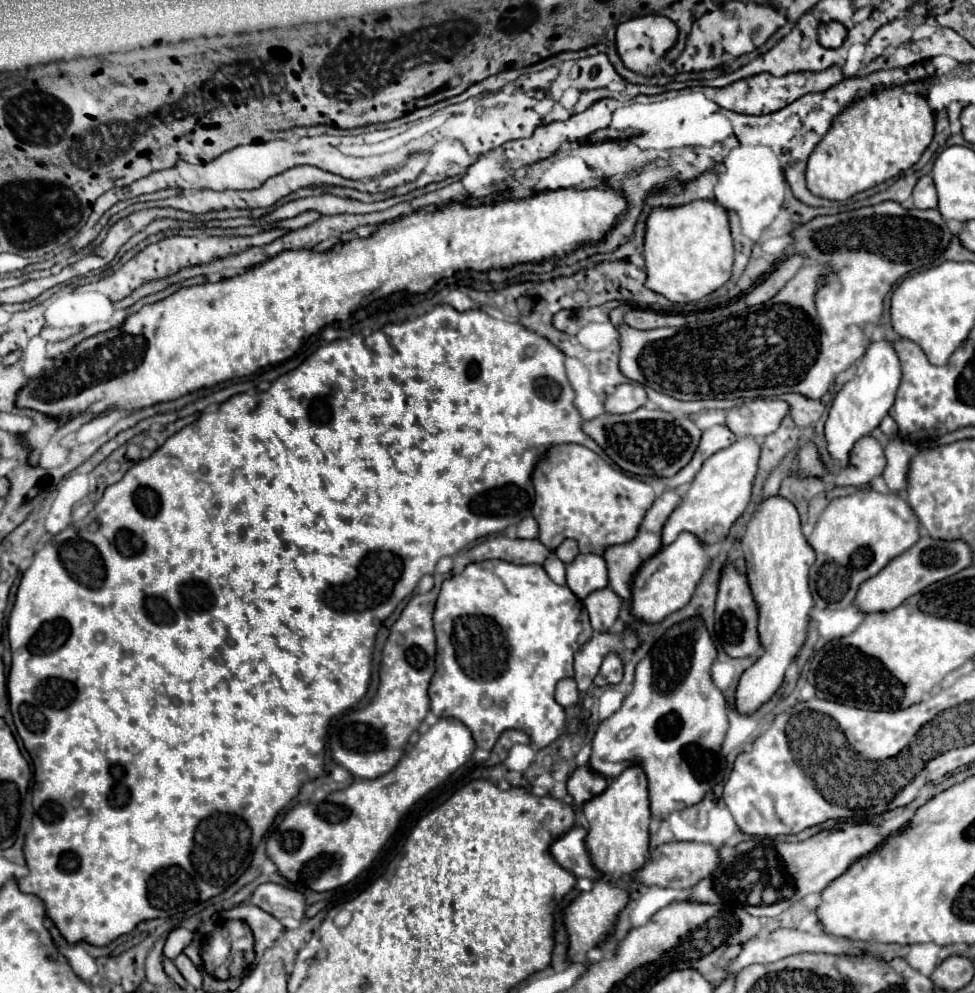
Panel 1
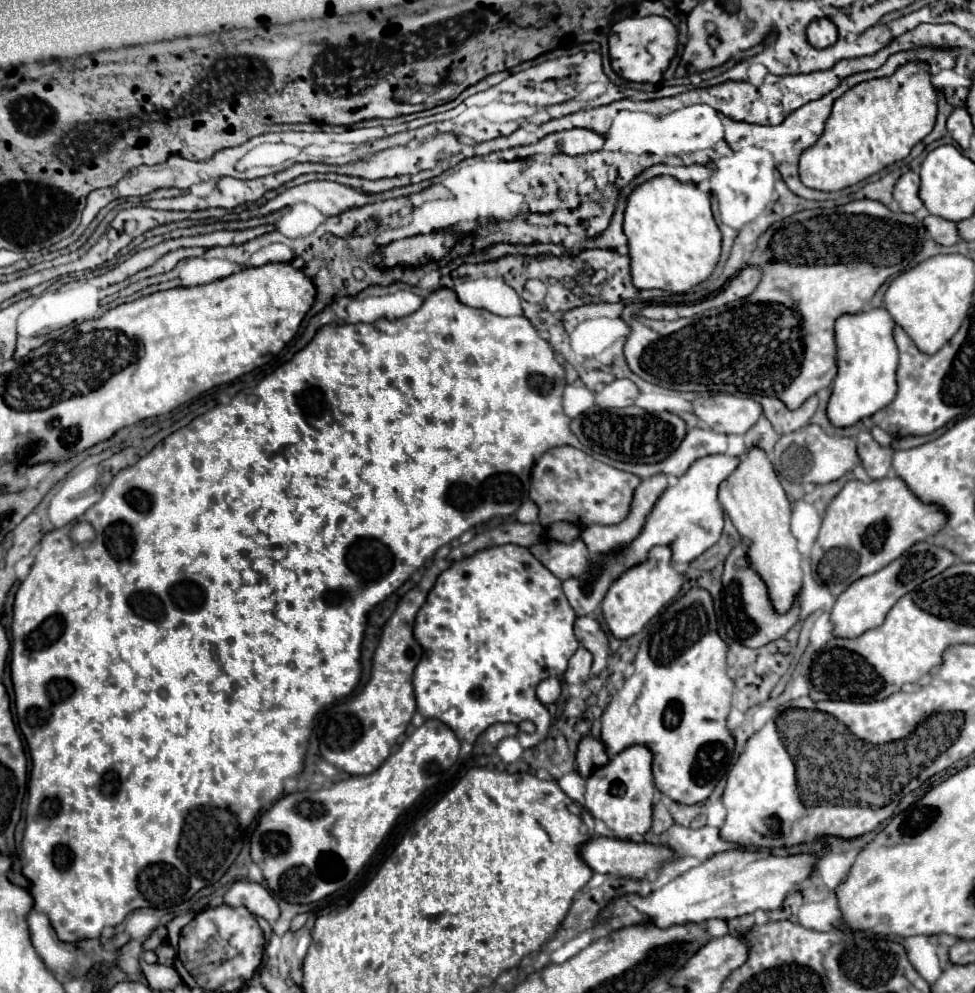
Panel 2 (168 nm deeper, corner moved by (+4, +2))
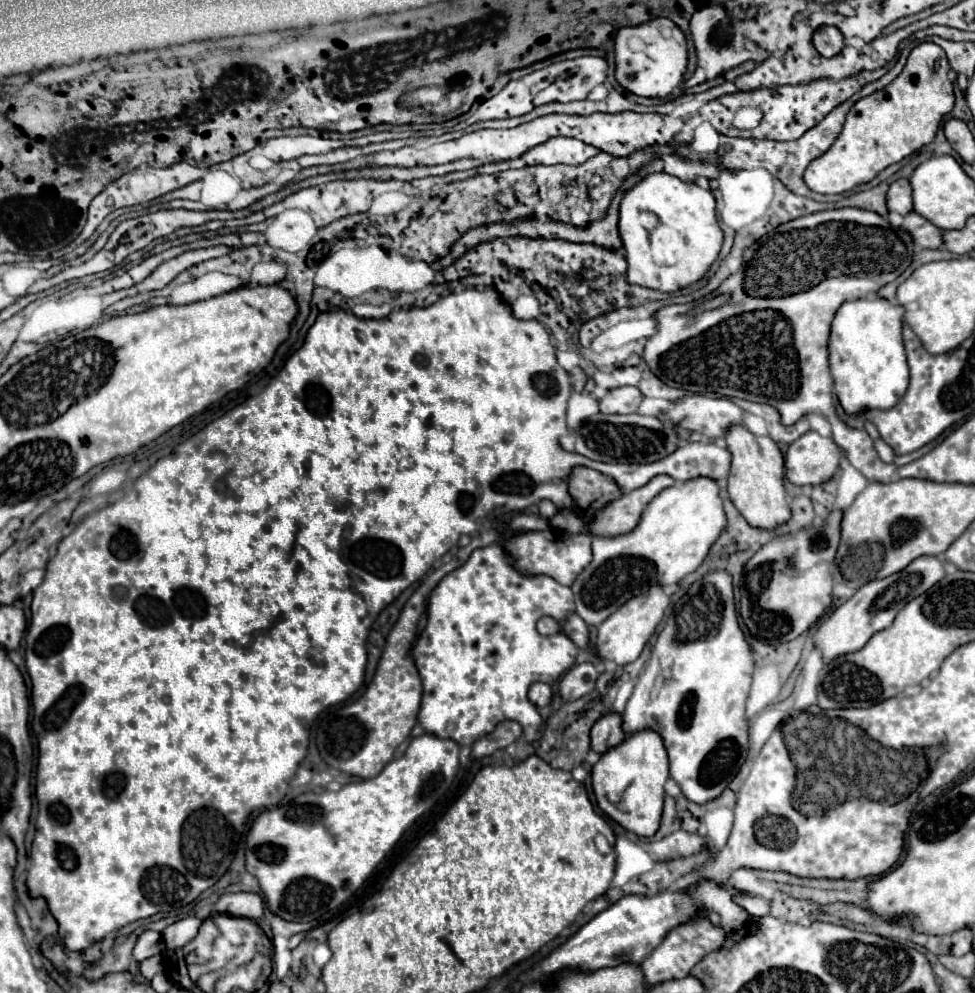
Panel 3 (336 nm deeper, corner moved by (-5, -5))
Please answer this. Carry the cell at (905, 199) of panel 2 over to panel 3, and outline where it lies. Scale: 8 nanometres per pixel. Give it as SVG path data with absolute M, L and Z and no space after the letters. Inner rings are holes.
M897 179L889 187L889 191L887 191L887 207L889 207L889 211L897 211L903 217L913 211L913 197L911 197L909 179Z

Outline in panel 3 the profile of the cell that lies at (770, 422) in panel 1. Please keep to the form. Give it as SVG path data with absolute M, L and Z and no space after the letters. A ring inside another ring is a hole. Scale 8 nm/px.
M687 395L673 403L667 417L683 429L719 439L727 435L731 425L743 425L745 411L725 397L711 399L705 395Z

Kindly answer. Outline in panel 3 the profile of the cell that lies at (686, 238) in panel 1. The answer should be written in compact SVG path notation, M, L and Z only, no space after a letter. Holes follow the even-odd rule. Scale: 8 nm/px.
M653 173L625 193L619 207L619 233L623 249L627 251L627 281L665 293L697 283L715 263L723 245L723 231L717 223L715 197L711 191L705 191L695 183L683 183L667 173Z

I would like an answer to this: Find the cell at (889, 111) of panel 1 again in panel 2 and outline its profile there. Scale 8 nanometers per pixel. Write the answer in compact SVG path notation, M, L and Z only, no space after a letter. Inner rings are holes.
M906 62L892 76L862 82L834 102L820 140L800 156L800 180L804 186L836 192L882 168L904 160L936 122L938 96L930 82L928 62Z

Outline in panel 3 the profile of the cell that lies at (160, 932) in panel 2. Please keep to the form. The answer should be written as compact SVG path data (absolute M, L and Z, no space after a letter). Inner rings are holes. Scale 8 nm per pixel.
M145 931L135 949L133 949L133 955L137 961L143 961L147 957L153 957L153 955L161 955L165 951L165 941L163 941L163 935L157 933L157 931Z

